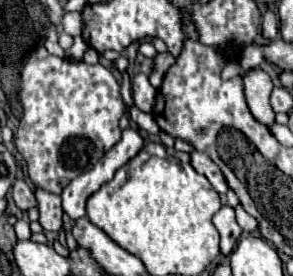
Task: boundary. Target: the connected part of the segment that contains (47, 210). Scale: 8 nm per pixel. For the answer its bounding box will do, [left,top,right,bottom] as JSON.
[34,188,62,232]

